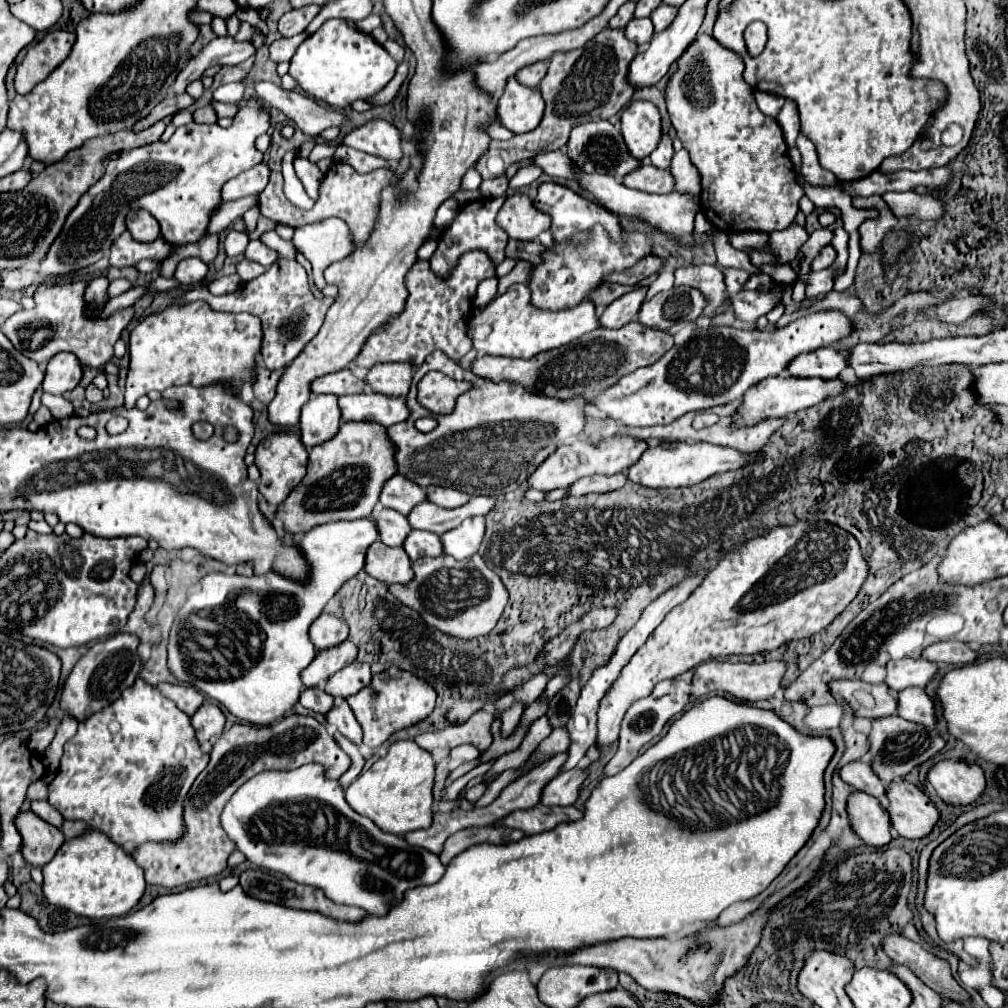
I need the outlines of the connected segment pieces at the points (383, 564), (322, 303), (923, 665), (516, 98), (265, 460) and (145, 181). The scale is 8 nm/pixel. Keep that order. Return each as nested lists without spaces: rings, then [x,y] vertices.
[[[374,542],[366,552],[364,572],[384,584],[406,584],[414,578],[410,558],[404,548],[390,548],[382,542]]]
[[[278,258],[262,276],[242,284],[232,294],[212,296],[208,288],[196,286],[190,288],[184,296],[176,298],[176,302],[194,302],[194,300],[204,300],[214,310],[220,312],[250,312],[258,316],[262,320],[262,332],[264,332],[262,346],[260,346],[260,360],[270,370],[284,368],[302,352],[302,348],[320,330],[326,310],[334,302],[334,298],[316,298],[310,292],[306,270],[296,260],[286,260],[286,258]]]
[[[902,658],[902,660],[890,660],[886,664],[886,684],[890,694],[896,694],[898,690],[904,690],[908,686],[920,686],[924,688],[932,676],[936,674],[938,666],[922,660],[922,658]]]
[[[510,78],[496,104],[496,122],[514,134],[526,134],[538,126],[542,110],[544,102],[538,90],[526,88]]]
[[[274,432],[268,434],[256,448],[256,466],[260,470],[258,490],[268,500],[268,504],[280,504],[286,500],[286,494],[304,478],[308,464],[308,452],[302,446],[300,438],[292,432]]]
[[[248,100],[232,120],[232,126],[196,124],[176,128],[170,140],[154,142],[130,152],[122,152],[118,160],[106,164],[102,178],[78,200],[66,216],[62,232],[52,242],[40,262],[42,276],[62,276],[98,262],[112,242],[126,230],[126,214],[130,210],[148,210],[162,228],[162,238],[172,246],[186,246],[208,234],[214,210],[222,204],[222,186],[262,160],[254,140],[270,126],[268,110],[258,100]]]

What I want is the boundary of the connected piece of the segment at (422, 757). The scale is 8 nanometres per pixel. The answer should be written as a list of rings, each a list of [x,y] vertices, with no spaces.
[[[398,740],[390,744],[386,756],[378,758],[354,784],[346,790],[346,802],[360,816],[370,818],[380,830],[404,836],[432,824],[432,786],[434,786],[434,758],[428,750],[412,740]]]

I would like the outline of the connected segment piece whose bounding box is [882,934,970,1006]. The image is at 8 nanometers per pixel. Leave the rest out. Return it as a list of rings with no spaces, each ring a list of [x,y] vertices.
[[[886,934],[882,940],[882,948],[890,956],[892,962],[908,966],[926,986],[936,990],[940,996],[968,1006],[970,996],[952,978],[946,960],[926,952],[920,944],[908,940],[900,934]]]

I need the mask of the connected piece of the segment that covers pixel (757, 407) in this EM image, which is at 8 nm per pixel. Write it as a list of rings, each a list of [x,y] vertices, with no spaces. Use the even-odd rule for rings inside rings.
[[[784,374],[774,376],[774,378],[766,378],[762,382],[758,382],[758,386],[752,386],[744,394],[744,404],[738,408],[736,422],[744,424],[744,426],[752,426],[754,422],[760,422],[760,420],[764,420],[768,416],[784,418],[784,416],[790,416],[790,414],[794,414],[798,410],[820,404],[826,398],[838,396],[844,388],[846,388],[846,382],[840,380],[840,378],[822,380],[822,378],[796,378],[796,376],[784,376]]]

